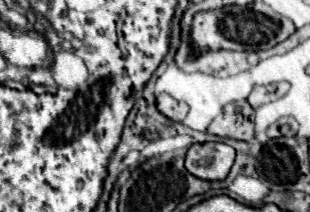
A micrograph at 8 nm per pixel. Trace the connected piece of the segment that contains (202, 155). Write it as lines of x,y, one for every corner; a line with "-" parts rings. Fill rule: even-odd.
196,143
186,153
186,169
206,181
226,179
234,163
234,147
226,143

